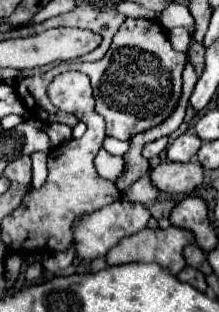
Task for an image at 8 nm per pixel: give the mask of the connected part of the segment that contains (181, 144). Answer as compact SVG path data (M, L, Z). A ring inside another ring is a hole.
M186 132L170 144L166 156L170 162L190 162L196 156L196 152L200 150L200 144L202 144L202 140L196 134Z

